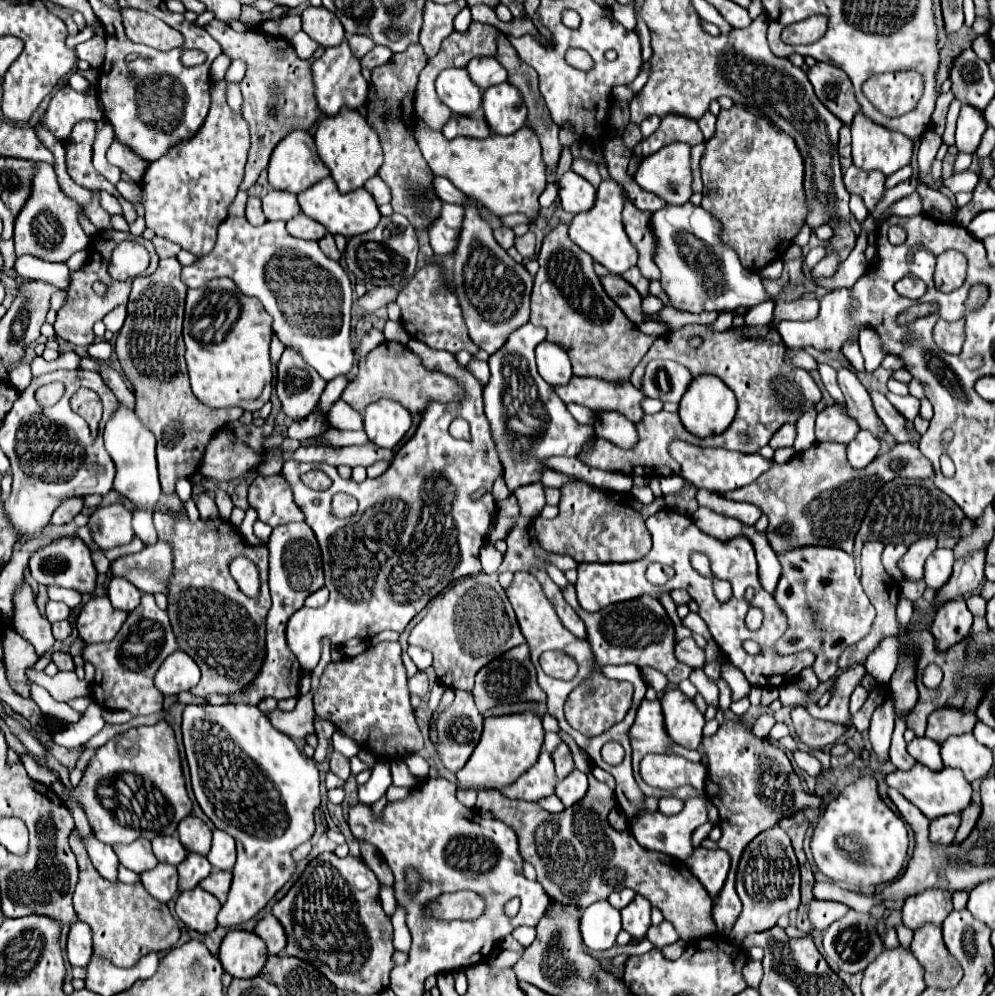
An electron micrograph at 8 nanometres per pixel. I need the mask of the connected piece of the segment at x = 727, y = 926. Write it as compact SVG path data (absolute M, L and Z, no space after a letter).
M725 721L713 737L703 739L701 749L709 757L705 793L707 799L719 809L719 825L723 829L723 837L719 841L705 839L701 845L705 849L723 849L731 857L727 881L721 889L719 899L715 899L713 903L713 917L719 935L727 937L741 913L741 901L735 893L735 871L743 849L751 839L755 839L761 831L773 827L781 817L793 815L805 807L819 807L819 797L807 795L803 791L801 781L795 775L787 755L767 739L755 737L745 721Z

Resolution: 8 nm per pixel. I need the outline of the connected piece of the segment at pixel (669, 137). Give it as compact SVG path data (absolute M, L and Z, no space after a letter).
M667 115L661 119L659 129L649 139L643 139L639 143L637 151L641 153L641 157L647 157L675 141L681 141L681 143L687 143L693 147L693 145L703 143L705 139L703 139L703 133L701 133L697 121L693 121L689 117L681 117L681 115Z

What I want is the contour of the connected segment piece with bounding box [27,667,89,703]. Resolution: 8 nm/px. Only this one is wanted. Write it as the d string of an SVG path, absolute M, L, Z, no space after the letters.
M27 669L27 679L33 683L39 683L41 687L45 687L51 697L55 701L71 701L75 697L85 697L89 695L89 685L85 681L81 681L75 671L59 671L55 677L47 677L43 671L35 671L35 669Z

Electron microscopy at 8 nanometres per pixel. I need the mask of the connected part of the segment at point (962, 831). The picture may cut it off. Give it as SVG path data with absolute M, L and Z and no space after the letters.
M971 801L969 807L965 807L965 811L961 811L961 827L957 831L957 837L955 837L955 843L961 843L965 841L965 837L971 833L971 829L975 827L977 819L979 819L979 805L975 801Z

